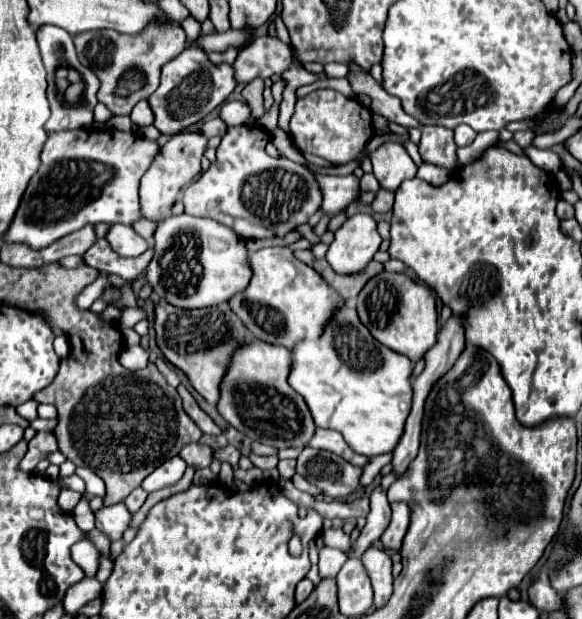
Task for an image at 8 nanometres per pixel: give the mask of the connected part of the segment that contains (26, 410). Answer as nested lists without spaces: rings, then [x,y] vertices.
[[[31,398],[31,400],[27,400],[25,404],[19,404],[19,406],[17,406],[17,412],[19,412],[23,418],[33,420],[33,418],[37,418],[37,402]]]

